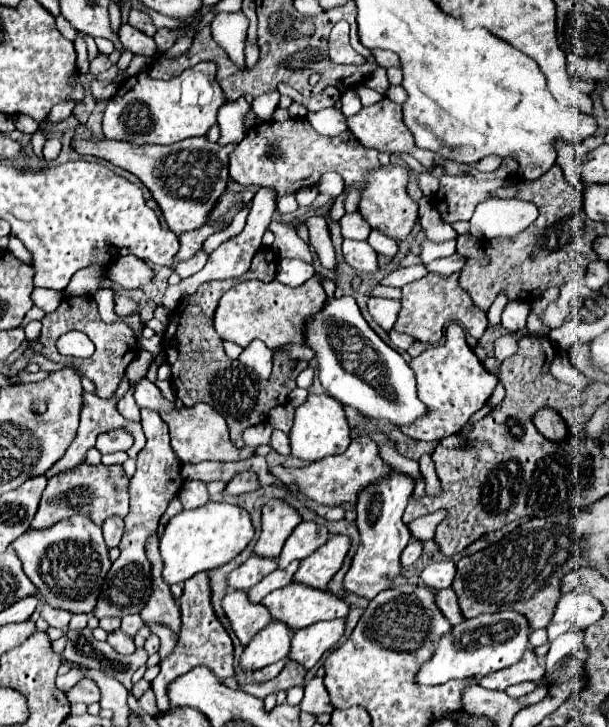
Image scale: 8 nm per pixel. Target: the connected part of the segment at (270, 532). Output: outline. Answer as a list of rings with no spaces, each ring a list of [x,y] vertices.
[[[268,501],[262,509],[262,531],[258,543],[254,545],[254,555],[278,557],[284,547],[284,541],[300,521],[300,515],[284,501]]]

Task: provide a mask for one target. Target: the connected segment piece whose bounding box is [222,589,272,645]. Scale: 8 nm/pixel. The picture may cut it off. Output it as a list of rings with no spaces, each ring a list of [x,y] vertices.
[[[228,591],[222,599],[222,609],[242,645],[248,645],[248,641],[272,621],[268,609],[260,603],[250,603],[244,591]]]

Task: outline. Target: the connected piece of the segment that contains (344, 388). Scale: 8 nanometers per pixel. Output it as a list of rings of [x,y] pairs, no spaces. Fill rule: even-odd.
[[[332,297],[326,301],[326,307],[314,317],[314,321],[308,321],[306,325],[306,339],[308,339],[308,347],[316,353],[316,359],[318,359],[318,371],[320,371],[320,381],[322,381],[322,387],[340,403],[344,405],[350,405],[354,409],[358,409],[362,415],[368,415],[368,417],[376,417],[376,419],[384,419],[392,425],[410,425],[414,423],[420,415],[424,415],[426,411],[426,405],[418,399],[416,395],[416,381],[414,381],[414,375],[408,367],[408,363],[392,349],[388,347],[378,335],[374,335],[370,329],[366,329],[366,337],[360,337],[358,335],[358,329],[354,327],[348,327],[348,319],[344,319],[342,315],[342,309],[338,309],[338,299]],[[334,325],[336,329],[344,331],[344,329],[350,329],[352,335],[344,335],[338,331],[338,337],[340,337],[340,345],[334,345],[328,337],[328,327]],[[336,347],[342,347],[342,353],[340,357],[344,359],[344,365],[340,359],[332,359],[334,355],[334,349]],[[384,393],[392,393],[394,397],[388,397]]]

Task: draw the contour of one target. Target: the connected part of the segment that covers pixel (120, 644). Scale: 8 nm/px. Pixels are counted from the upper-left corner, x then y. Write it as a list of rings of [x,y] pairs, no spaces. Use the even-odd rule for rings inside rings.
[[[120,629],[108,635],[108,643],[116,649],[116,653],[122,653],[122,655],[134,653],[134,641],[132,641],[132,637],[124,635]]]

